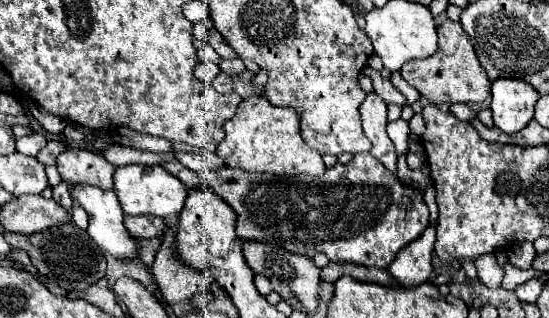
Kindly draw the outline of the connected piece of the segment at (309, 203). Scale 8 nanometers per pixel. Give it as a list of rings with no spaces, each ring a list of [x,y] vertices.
[[[355,154],[351,162],[327,168],[321,178],[275,176],[259,172],[249,174],[245,170],[233,170],[229,166],[201,172],[199,176],[237,212],[239,240],[275,244],[307,258],[323,252],[331,262],[357,262],[363,266],[387,268],[393,262],[395,254],[429,226],[429,210],[423,200],[423,192],[401,184],[399,178],[371,154]]]

